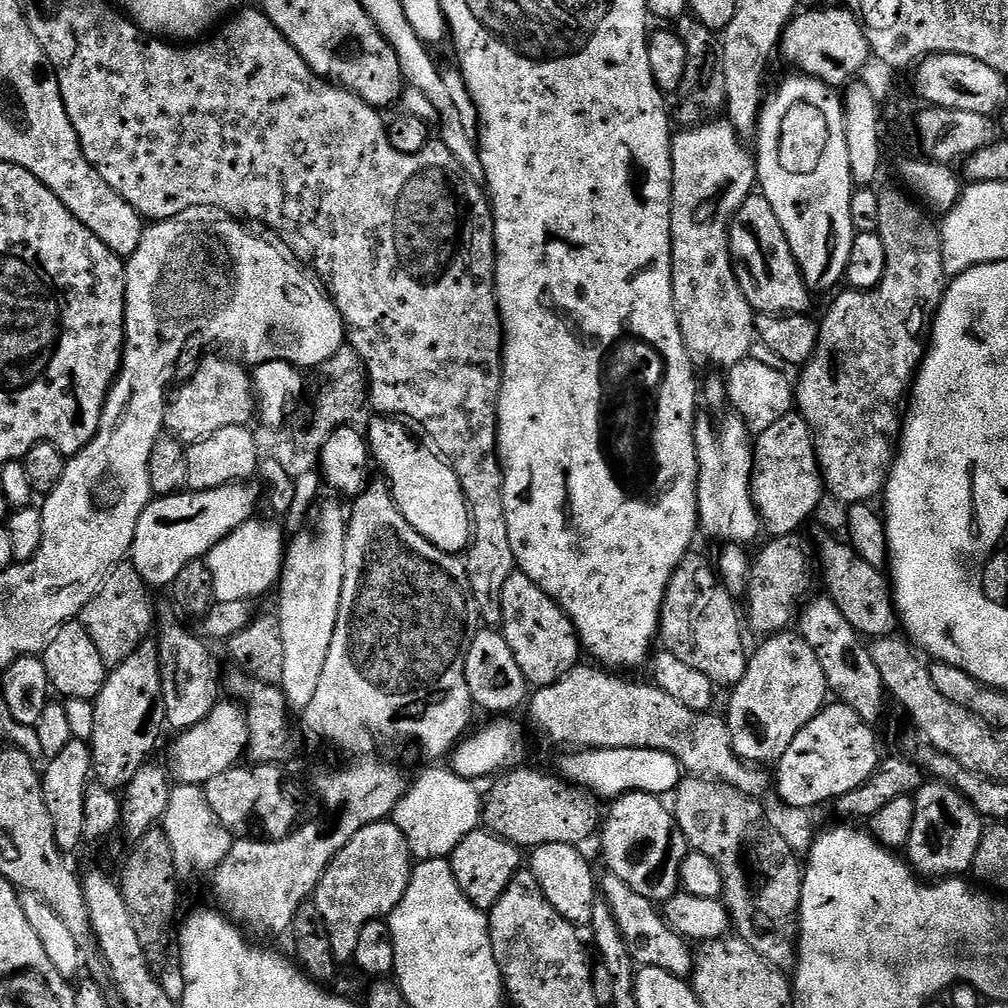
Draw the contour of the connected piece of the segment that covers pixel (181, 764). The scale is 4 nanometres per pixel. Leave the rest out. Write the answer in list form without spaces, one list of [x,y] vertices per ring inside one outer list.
[[[221,702],[205,720],[198,722],[193,728],[183,729],[177,736],[180,737],[172,748],[171,779],[177,785],[203,786],[210,782],[210,778],[215,778],[217,774],[226,774],[226,770],[241,763],[248,750],[248,718],[239,703]]]

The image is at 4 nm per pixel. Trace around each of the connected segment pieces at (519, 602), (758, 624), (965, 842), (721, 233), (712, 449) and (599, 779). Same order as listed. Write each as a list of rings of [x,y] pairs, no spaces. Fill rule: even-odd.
[[[512,572],[510,578],[506,578],[506,586],[502,586],[502,622],[499,627],[502,629],[506,646],[510,646],[510,654],[514,654],[514,662],[518,662],[518,670],[522,670],[524,679],[533,689],[545,688],[558,682],[562,674],[570,674],[570,670],[581,663],[580,637],[577,636],[570,618],[538,585],[530,582],[524,572]]]
[[[799,535],[777,536],[769,539],[769,544],[757,556],[751,557],[746,601],[752,607],[752,628],[760,638],[785,631],[790,625],[788,623],[797,619],[802,601],[813,591],[814,564],[810,559],[809,549],[808,552],[804,549],[800,539]]]
[[[926,782],[914,793],[914,799],[914,826],[906,849],[909,868],[921,878],[956,878],[971,873],[978,842],[982,842],[986,827],[985,817],[949,784]]]
[[[717,118],[709,123],[701,124],[698,128],[684,128],[677,131],[672,138],[672,209],[670,210],[670,234],[672,235],[672,289],[674,290],[674,310],[678,314],[678,326],[681,330],[682,342],[689,356],[697,365],[713,364],[716,368],[727,370],[735,363],[742,362],[753,351],[752,343],[757,343],[756,317],[750,302],[744,293],[742,280],[736,277],[737,265],[732,259],[732,247],[728,244],[728,231],[732,225],[732,215],[746,202],[748,196],[753,195],[757,187],[756,162],[751,151],[744,149],[745,141],[735,126],[729,124],[727,119]]]
[[[736,414],[730,415],[720,428],[720,436],[710,421],[696,421],[696,461],[700,467],[700,479],[696,481],[696,506],[698,524],[716,540],[741,546],[761,535],[760,516],[752,502],[752,454],[754,440],[747,426]]]
[[[586,748],[572,750],[560,760],[559,775],[569,784],[587,790],[593,797],[615,798],[628,792],[645,792],[661,798],[680,787],[682,769],[668,752],[641,748]]]

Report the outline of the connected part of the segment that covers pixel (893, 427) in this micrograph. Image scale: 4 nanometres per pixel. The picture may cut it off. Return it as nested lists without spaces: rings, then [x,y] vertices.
[[[883,189],[878,198],[878,222],[880,223],[880,237],[882,246],[886,246],[886,274],[877,288],[871,288],[869,292],[857,292],[855,290],[844,290],[844,293],[833,302],[824,316],[824,321],[819,321],[818,342],[816,349],[807,364],[799,369],[800,381],[794,384],[795,407],[798,414],[808,424],[812,432],[812,445],[816,448],[816,457],[820,463],[820,475],[824,478],[824,486],[829,497],[841,500],[844,506],[849,504],[867,504],[875,501],[883,493],[884,483],[888,481],[888,471],[892,469],[894,453],[898,448],[898,437],[902,432],[902,409],[906,404],[906,397],[910,392],[910,385],[920,367],[920,361],[924,359],[926,351],[925,341],[920,341],[920,332],[927,333],[934,319],[934,314],[939,310],[940,303],[944,297],[946,277],[942,266],[942,250],[940,249],[940,229],[932,220],[915,204],[911,195],[903,196],[894,189]]]

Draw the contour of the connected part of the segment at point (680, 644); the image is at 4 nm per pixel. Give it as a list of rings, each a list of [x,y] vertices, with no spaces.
[[[689,554],[674,570],[660,607],[658,640],[663,651],[674,654],[698,674],[706,674],[713,685],[735,686],[746,674],[749,653],[744,653],[744,636],[740,633],[740,612],[734,598],[720,583],[717,569],[700,556]]]

